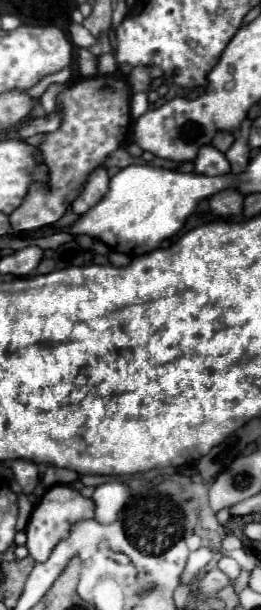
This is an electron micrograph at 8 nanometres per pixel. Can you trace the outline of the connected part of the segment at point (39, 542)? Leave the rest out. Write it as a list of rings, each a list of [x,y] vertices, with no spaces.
[[[64,484],[52,486],[41,499],[40,504],[34,507],[32,518],[26,526],[26,536],[28,536],[26,548],[28,548],[28,554],[34,562],[46,562],[48,554],[52,552],[56,542],[60,542],[62,538],[68,536],[68,528],[74,522],[80,522],[80,520],[86,520],[86,518],[94,516],[92,500],[80,496],[80,492],[76,492],[72,486],[64,486]]]

